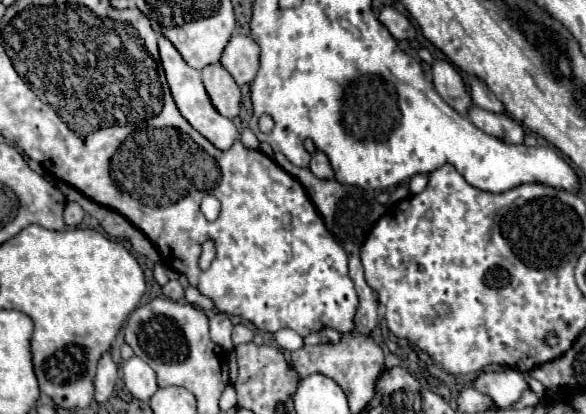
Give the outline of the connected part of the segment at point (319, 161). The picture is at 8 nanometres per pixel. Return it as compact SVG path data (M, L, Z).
M306 139L304 142L306 150L310 152L312 160L310 160L310 170L314 176L318 178L334 178L334 172L332 172L332 166L330 166L330 160L328 156L324 156L324 152L320 152L314 144L312 144L311 139Z

